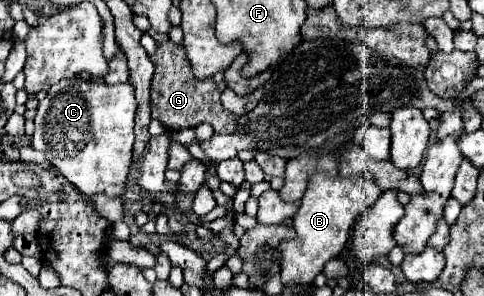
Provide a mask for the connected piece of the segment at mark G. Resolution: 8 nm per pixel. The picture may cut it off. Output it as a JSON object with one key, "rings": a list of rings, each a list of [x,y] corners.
{"rings":[[[158,43],[156,53],[150,57],[154,63],[152,77],[152,119],[158,119],[166,131],[174,133],[186,127],[196,127],[200,123],[210,123],[216,133],[236,131],[238,117],[226,111],[218,99],[218,87],[214,79],[198,81],[194,79],[186,51],[176,43]]]}

